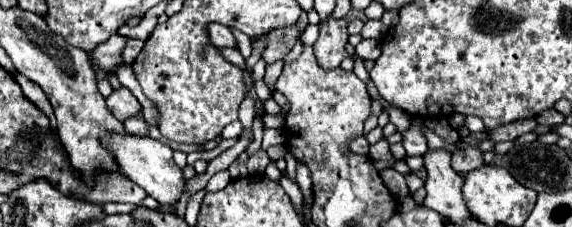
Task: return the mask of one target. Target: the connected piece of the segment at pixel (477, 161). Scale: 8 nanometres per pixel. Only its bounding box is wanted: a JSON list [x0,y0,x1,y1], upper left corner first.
[451,144,483,174]

